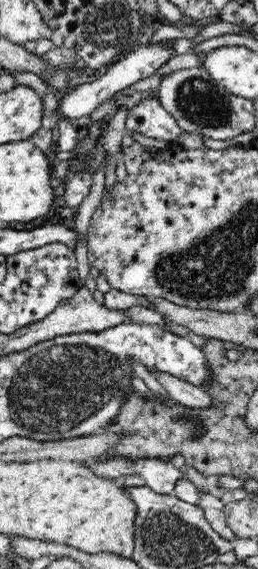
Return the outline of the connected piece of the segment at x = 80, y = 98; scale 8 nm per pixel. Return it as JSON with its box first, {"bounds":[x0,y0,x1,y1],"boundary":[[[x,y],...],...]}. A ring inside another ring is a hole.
{"bounds":[54,43,174,120],"boundary":[[[159,43],[137,46],[132,52],[124,56],[124,58],[121,58],[120,61],[112,64],[102,78],[93,82],[78,84],[74,86],[70,92],[64,94],[56,104],[56,108],[54,108],[54,114],[58,115],[58,119],[64,118],[68,120],[88,116],[104,101],[111,99],[116,92],[120,92],[120,90],[132,86],[134,82],[138,82],[138,80],[142,80],[142,78],[152,77],[162,64],[174,56],[168,46],[164,45],[160,47]]]}

